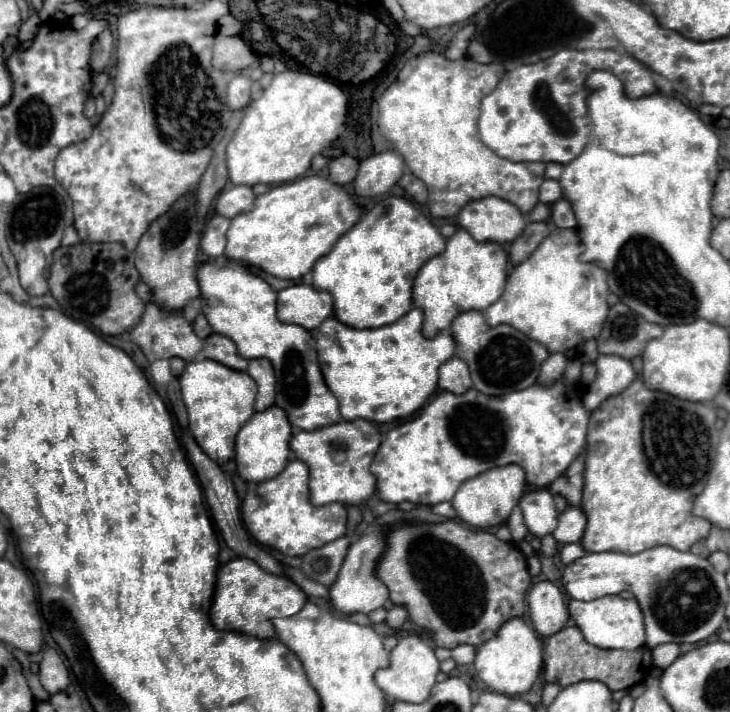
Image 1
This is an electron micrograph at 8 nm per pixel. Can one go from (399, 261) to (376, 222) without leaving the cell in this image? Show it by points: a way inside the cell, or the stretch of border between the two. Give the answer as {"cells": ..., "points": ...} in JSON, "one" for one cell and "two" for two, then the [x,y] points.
{"cells":"one","points":[[388,242]]}

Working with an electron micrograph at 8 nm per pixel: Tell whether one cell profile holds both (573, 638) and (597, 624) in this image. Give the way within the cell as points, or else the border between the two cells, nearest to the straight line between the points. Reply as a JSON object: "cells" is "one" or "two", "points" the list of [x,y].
{"cells":"two","points":[[571,624],[577,626],[583,632],[587,643],[595,645],[599,649],[633,650],[645,646]]}

